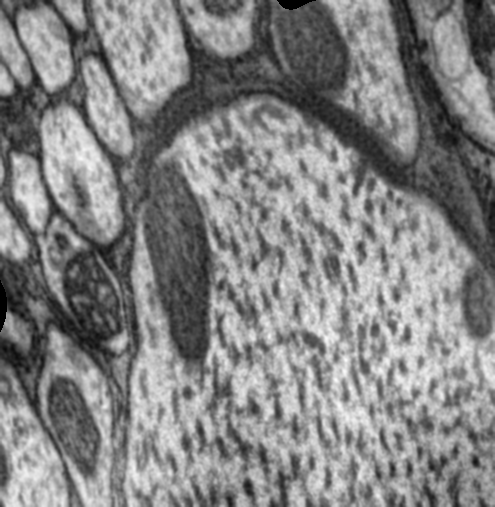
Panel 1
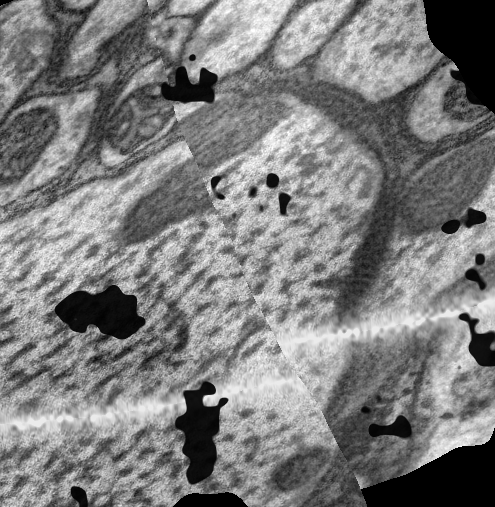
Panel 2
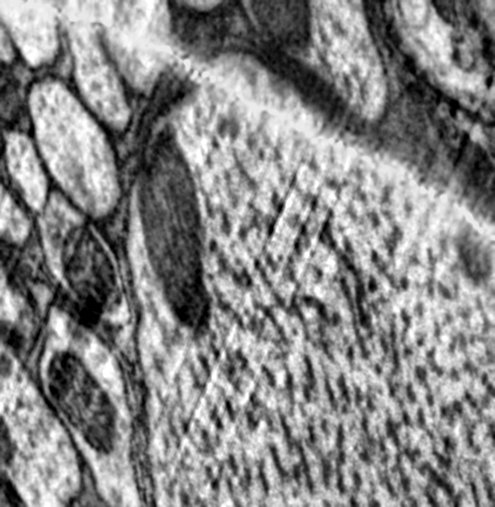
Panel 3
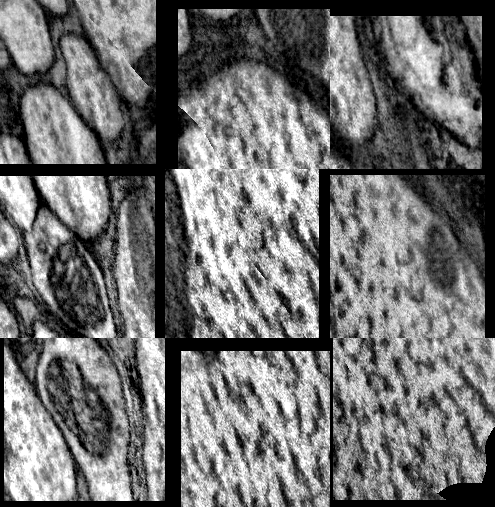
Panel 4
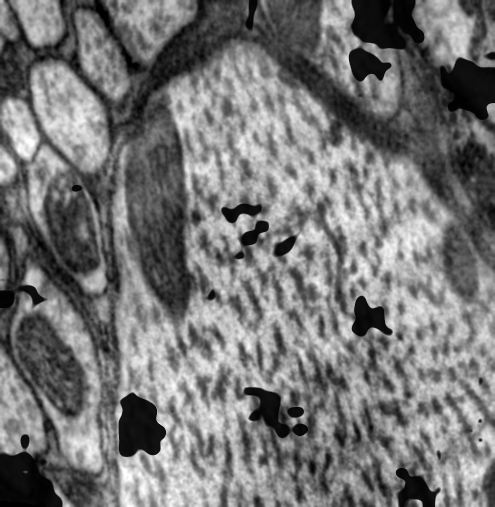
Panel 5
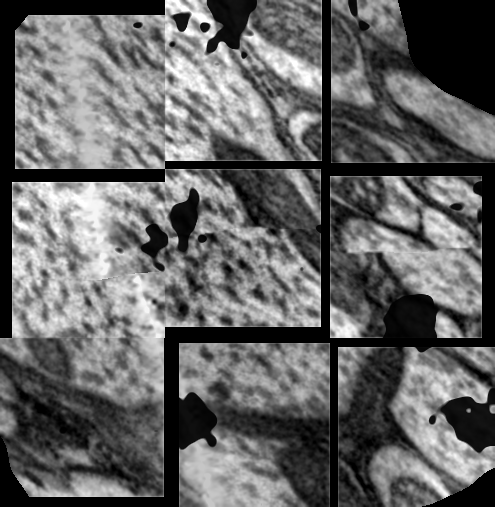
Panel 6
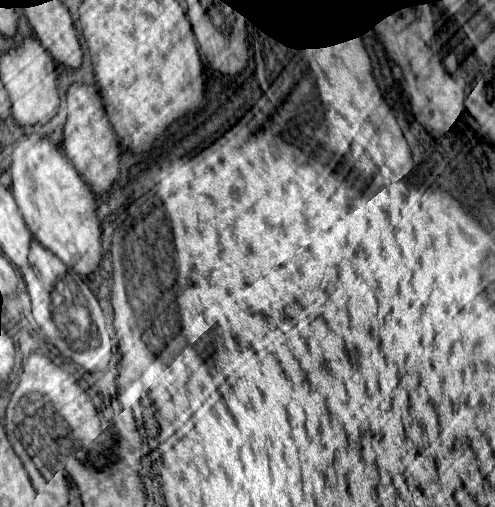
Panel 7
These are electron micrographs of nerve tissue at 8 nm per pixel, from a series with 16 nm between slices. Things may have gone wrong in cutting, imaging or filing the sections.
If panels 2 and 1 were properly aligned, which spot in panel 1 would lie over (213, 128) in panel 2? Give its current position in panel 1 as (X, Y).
(171, 240)

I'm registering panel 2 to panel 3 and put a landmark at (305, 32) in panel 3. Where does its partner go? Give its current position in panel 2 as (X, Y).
(420, 229)

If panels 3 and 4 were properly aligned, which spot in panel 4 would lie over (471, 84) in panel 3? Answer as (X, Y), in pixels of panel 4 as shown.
(459, 108)

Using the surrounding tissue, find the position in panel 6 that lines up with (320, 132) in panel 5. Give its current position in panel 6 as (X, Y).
(234, 385)

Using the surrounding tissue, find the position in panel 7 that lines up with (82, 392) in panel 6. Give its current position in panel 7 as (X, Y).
(484, 228)

